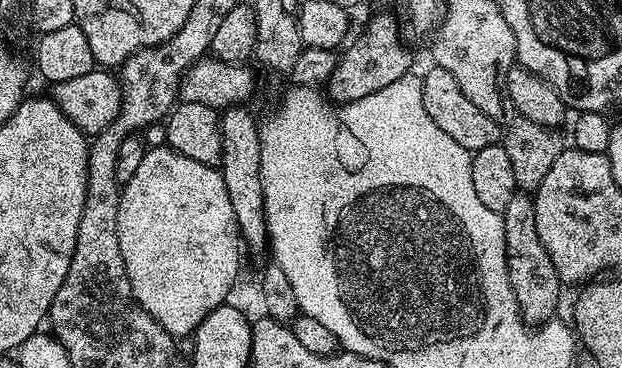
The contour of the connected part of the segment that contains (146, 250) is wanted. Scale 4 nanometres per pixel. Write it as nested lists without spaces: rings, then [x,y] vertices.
[[[168,146],[148,149],[143,163],[139,165],[139,170],[135,170],[134,176],[123,185],[121,190],[119,250],[123,254],[123,262],[125,263],[128,291],[133,291],[134,297],[132,296],[132,299],[139,307],[147,314],[151,314],[151,318],[155,318],[155,322],[159,322],[159,326],[163,326],[163,330],[167,330],[174,338],[182,338],[181,336],[185,335],[188,337],[196,332],[203,322],[203,318],[207,318],[207,314],[211,314],[211,310],[215,310],[220,304],[226,303],[230,299],[229,291],[232,290],[233,283],[237,280],[237,271],[241,268],[241,252],[243,253],[241,231],[237,228],[235,210],[231,210],[231,198],[227,198],[227,186],[223,186],[220,171],[211,166],[203,166],[203,162],[195,162],[195,158],[187,158]]]

